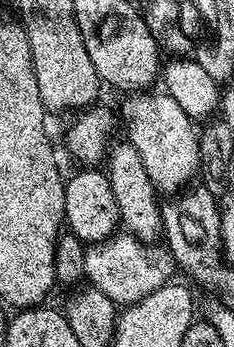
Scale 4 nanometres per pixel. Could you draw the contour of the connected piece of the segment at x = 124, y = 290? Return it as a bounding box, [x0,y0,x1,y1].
[84,233,176,305]

